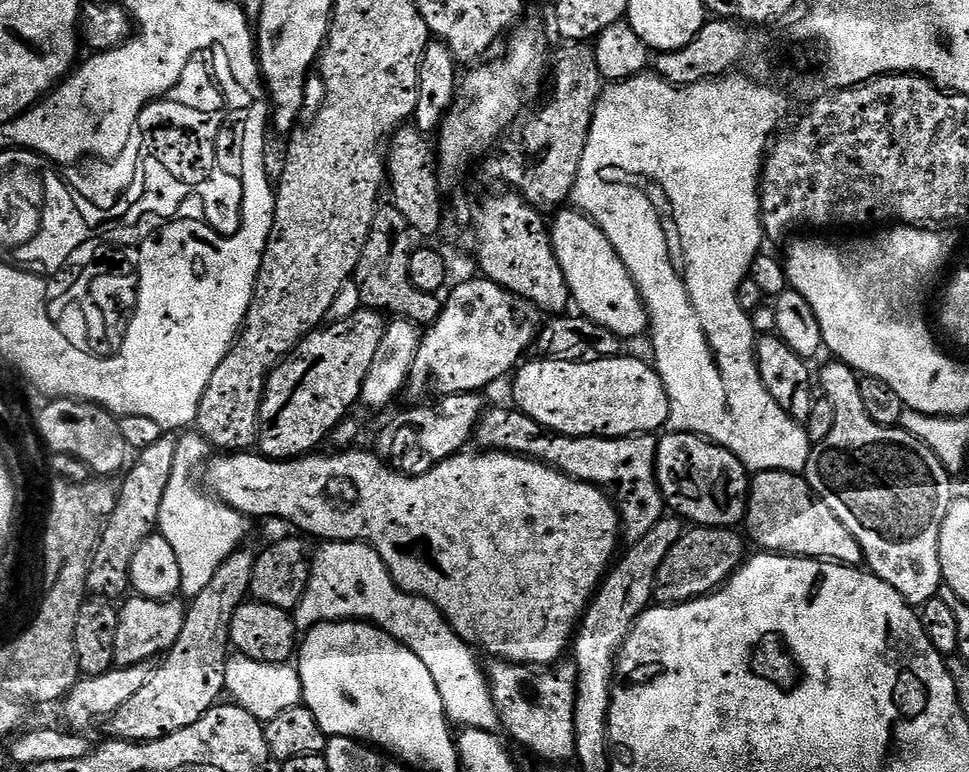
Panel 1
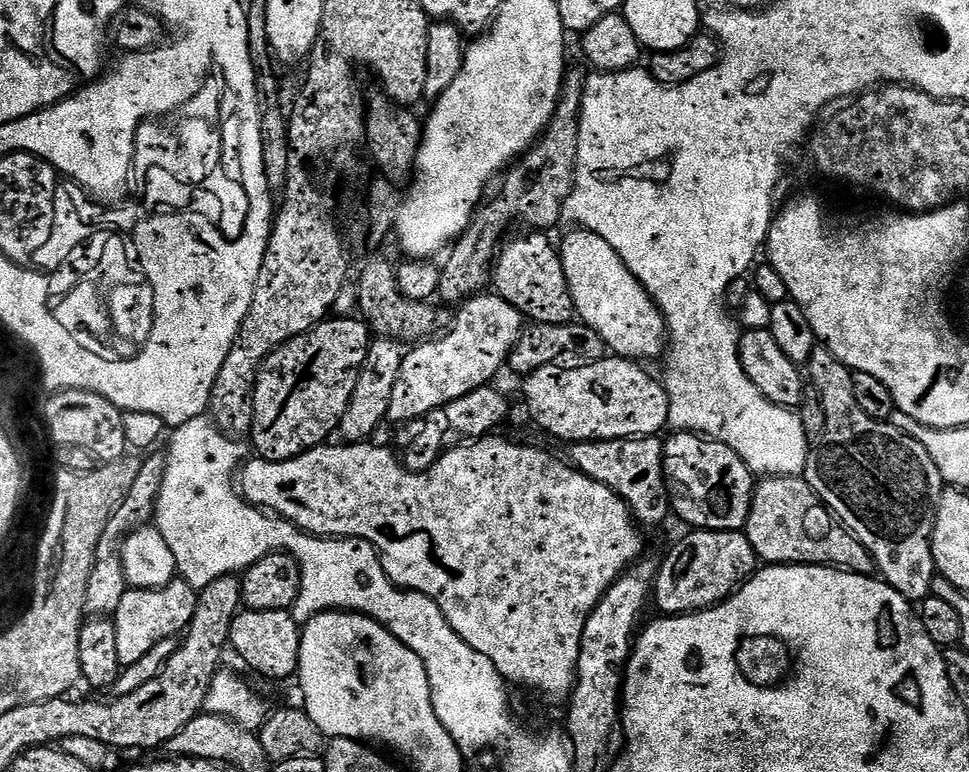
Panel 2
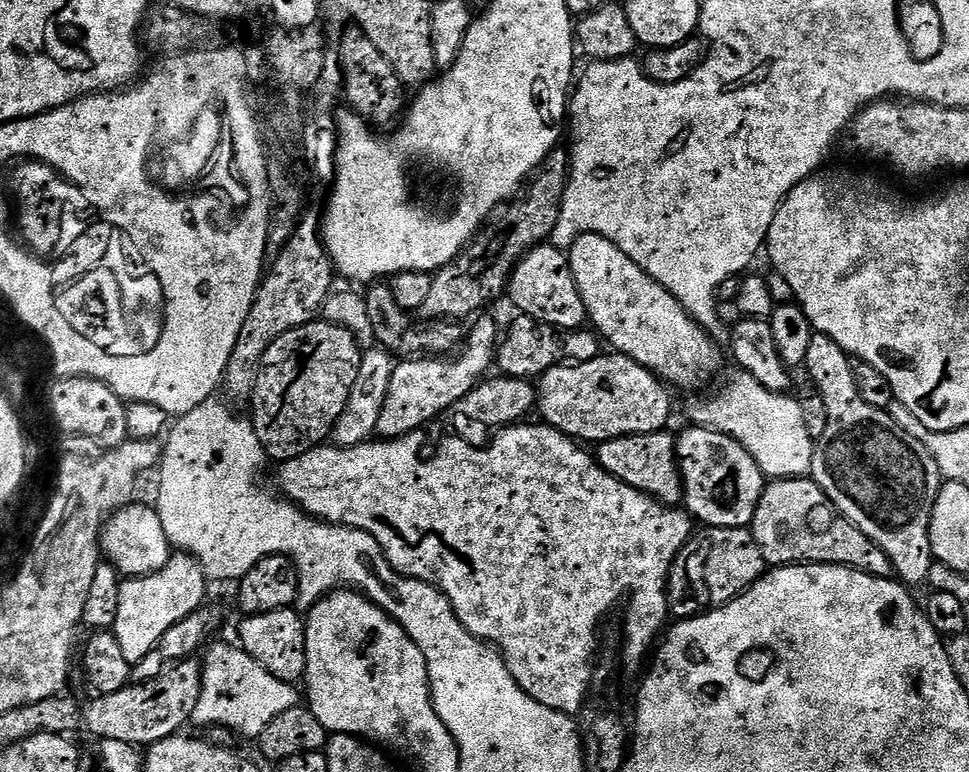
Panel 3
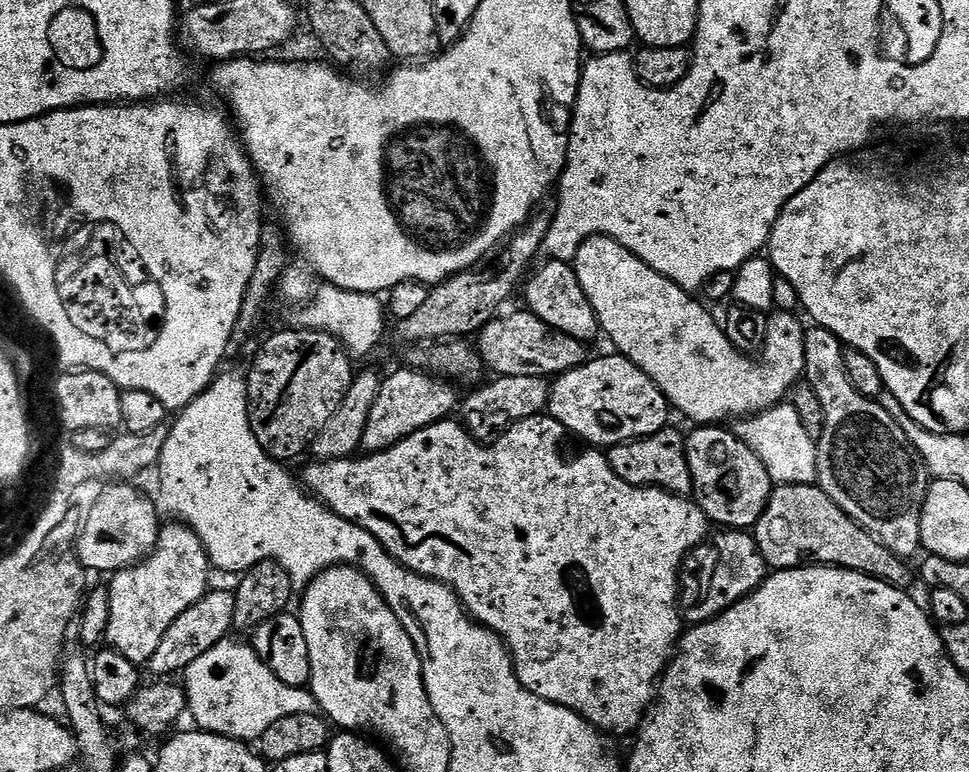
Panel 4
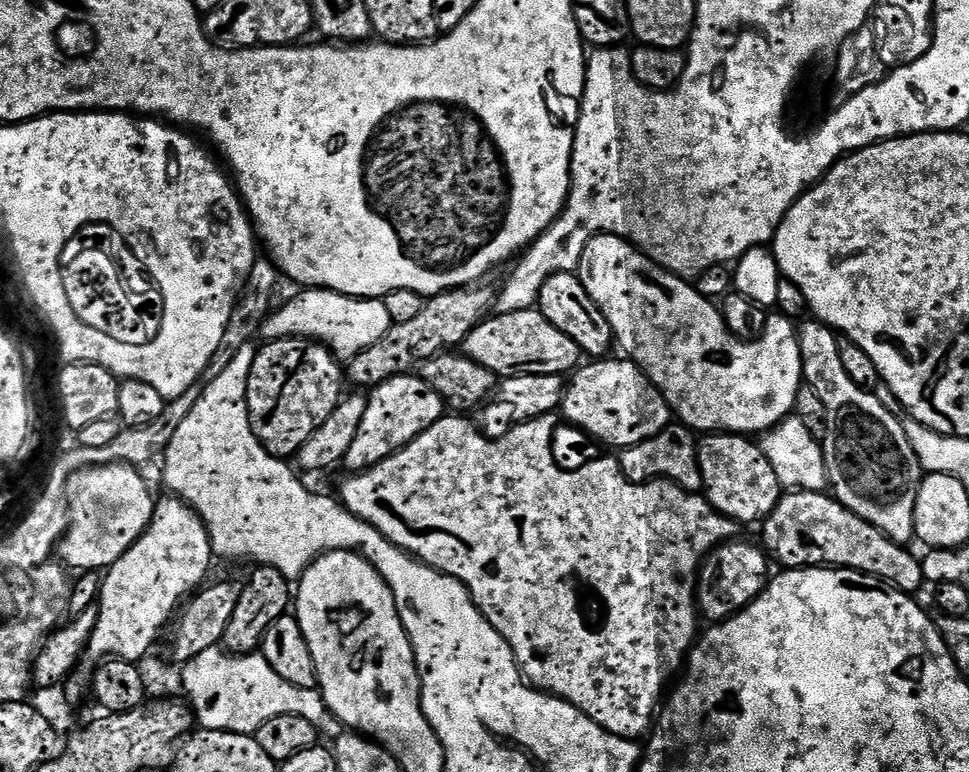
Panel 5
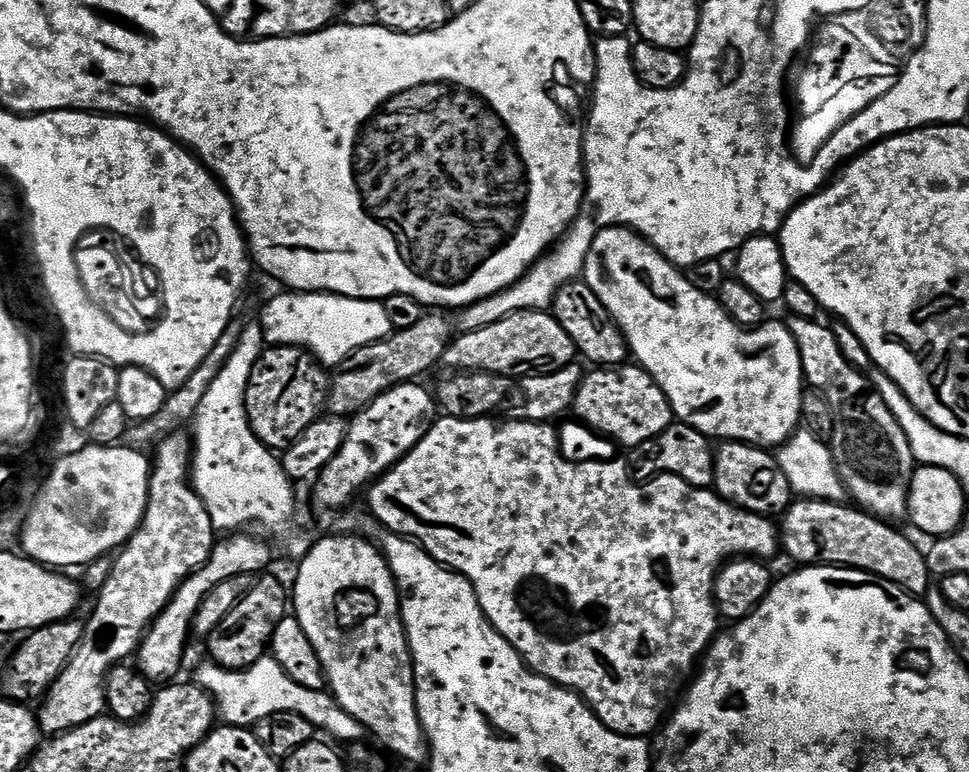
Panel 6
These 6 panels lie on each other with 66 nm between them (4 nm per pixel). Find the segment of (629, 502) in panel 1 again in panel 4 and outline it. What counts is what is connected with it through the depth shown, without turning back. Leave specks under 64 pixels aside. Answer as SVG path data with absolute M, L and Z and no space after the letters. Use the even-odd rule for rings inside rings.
M666 426L661 432L644 436L641 440L630 440L627 444L614 444L606 455L614 474L631 484L650 488L662 488L675 496L691 497L692 474L688 465L688 442L685 433L673 426Z

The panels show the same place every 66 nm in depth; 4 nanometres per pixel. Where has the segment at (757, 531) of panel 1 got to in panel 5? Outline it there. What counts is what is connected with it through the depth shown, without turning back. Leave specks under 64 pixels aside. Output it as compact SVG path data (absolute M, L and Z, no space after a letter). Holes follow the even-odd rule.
M785 491L778 506L774 506L768 519L763 521L762 528L763 547L770 553L771 559L775 563L777 560L785 569L852 568L856 572L865 572L867 576L876 576L909 594L916 594L920 584L925 583L921 561L915 560L905 545L894 543L882 530L844 508L835 495Z

